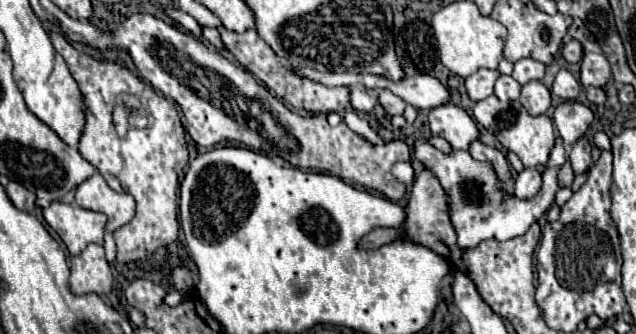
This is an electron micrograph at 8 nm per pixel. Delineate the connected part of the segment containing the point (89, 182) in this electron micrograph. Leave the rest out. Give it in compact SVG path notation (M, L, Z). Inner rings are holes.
M95 172L77 188L75 202L85 210L105 214L109 218L107 232L115 232L135 216L135 200L129 194L111 190L99 172Z

